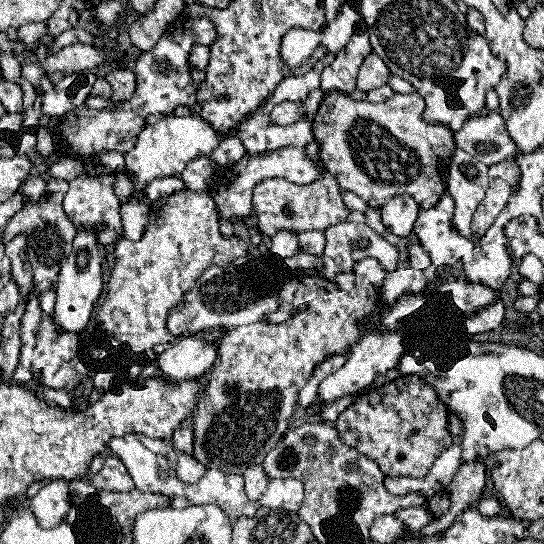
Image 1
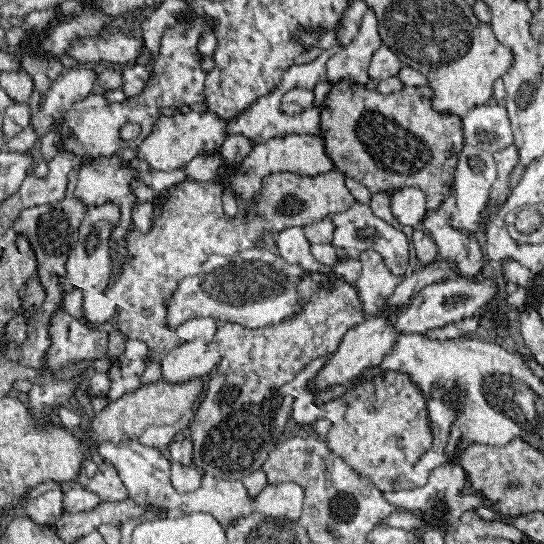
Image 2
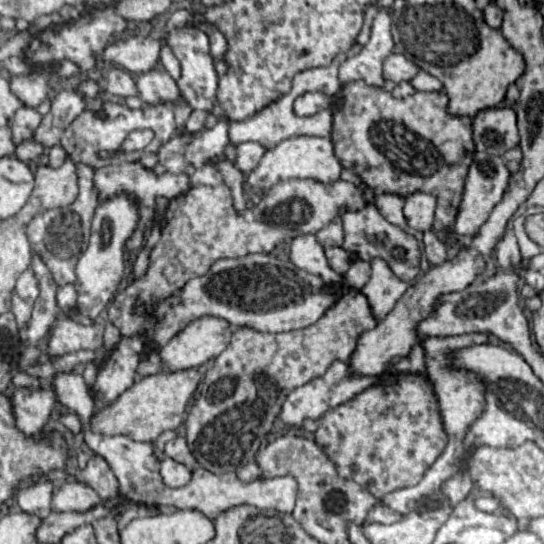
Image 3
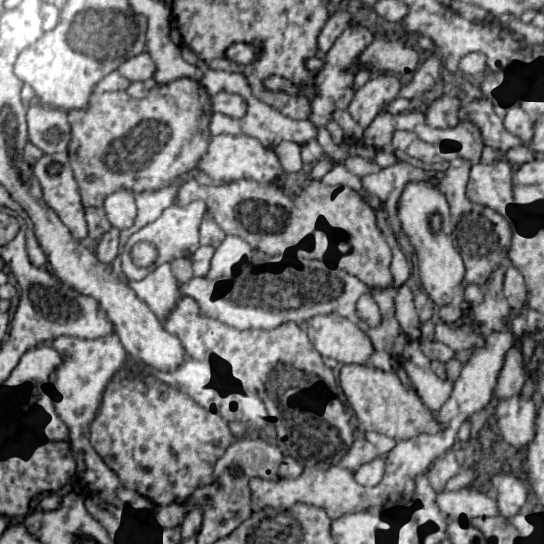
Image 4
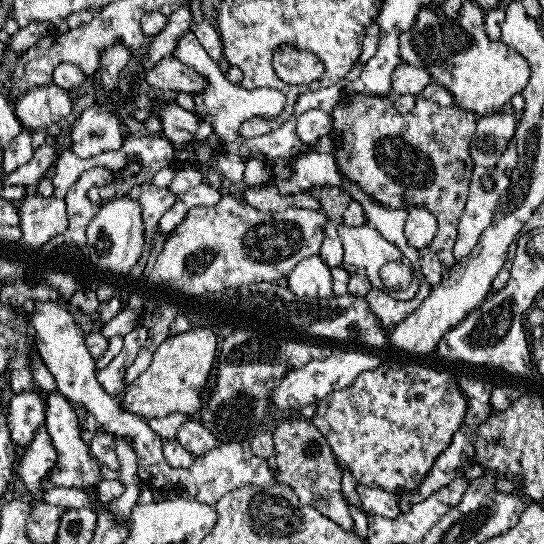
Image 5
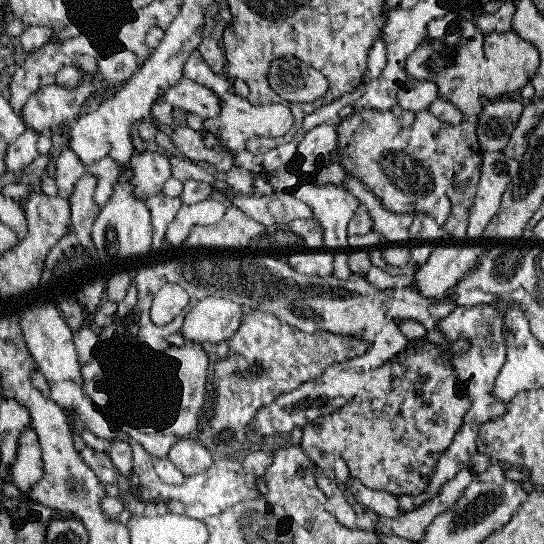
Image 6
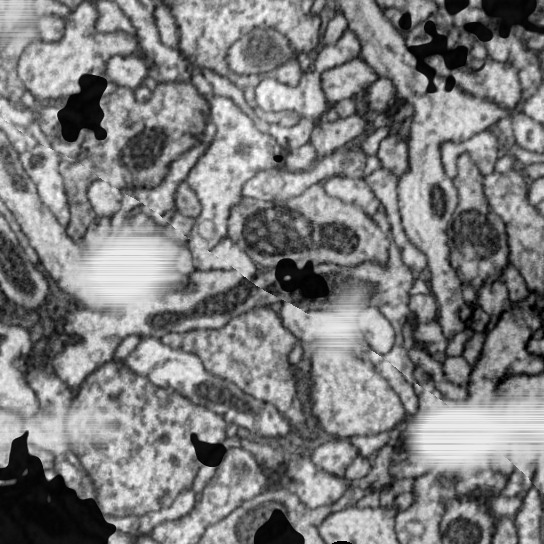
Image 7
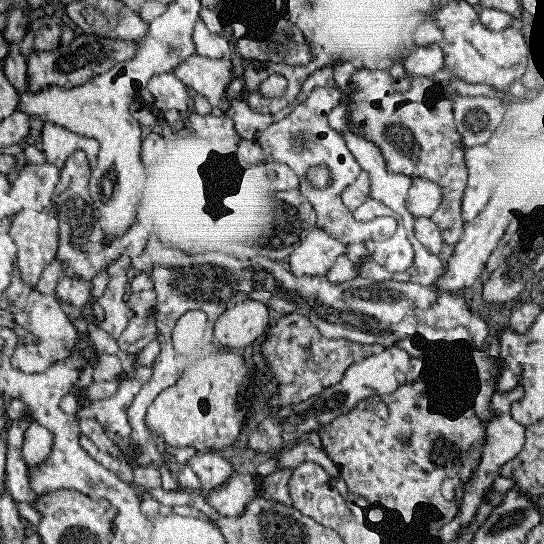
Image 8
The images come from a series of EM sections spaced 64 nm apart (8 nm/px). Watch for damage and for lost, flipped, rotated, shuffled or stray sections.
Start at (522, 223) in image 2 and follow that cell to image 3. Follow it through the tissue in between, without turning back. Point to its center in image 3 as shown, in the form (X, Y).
(537, 227)

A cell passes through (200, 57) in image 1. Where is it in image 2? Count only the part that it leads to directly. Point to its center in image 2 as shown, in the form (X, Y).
(208, 43)

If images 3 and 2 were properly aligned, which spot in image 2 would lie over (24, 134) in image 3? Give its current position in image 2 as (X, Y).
(15, 129)

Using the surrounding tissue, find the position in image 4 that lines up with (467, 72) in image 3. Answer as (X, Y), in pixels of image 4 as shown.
(76, 72)

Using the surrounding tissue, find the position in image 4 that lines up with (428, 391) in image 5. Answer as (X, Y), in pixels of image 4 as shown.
(120, 414)

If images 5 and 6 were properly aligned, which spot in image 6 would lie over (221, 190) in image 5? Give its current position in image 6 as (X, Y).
(223, 203)

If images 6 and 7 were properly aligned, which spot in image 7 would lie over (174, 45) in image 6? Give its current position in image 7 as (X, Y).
(376, 23)

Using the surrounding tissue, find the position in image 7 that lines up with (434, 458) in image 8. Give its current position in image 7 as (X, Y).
(110, 449)

